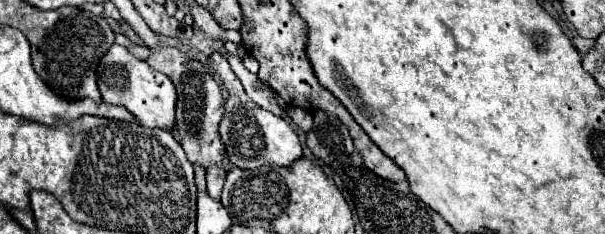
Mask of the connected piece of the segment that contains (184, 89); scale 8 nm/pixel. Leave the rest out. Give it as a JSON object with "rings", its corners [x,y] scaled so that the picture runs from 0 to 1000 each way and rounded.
{"rings":[[[274,184],[264,192],[261,218],[251,218],[251,244],[245,252],[245,278],[258,303],[268,303],[278,321],[294,389],[294,440],[291,440],[291,534],[301,577],[301,628],[317,697],[331,697],[337,714],[344,705],[367,705],[370,671],[370,620],[360,577],[360,526],[370,491],[370,406],[364,363],[357,355],[354,321],[340,278],[331,261],[314,261],[307,235],[301,235],[291,201],[278,201]]]}

